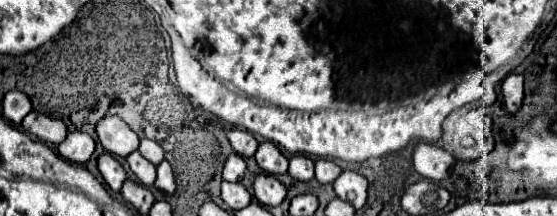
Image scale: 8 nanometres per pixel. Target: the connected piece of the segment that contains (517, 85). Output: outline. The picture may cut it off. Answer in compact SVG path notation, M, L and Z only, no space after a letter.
M508 75L502 83L502 99L504 109L512 115L520 109L524 97L524 77L522 75Z

